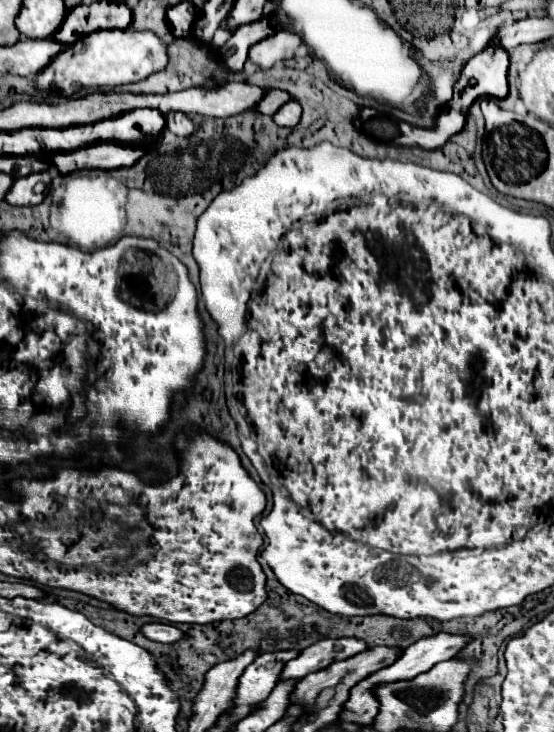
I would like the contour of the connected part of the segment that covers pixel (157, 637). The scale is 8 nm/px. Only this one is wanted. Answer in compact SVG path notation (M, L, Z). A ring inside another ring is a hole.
M146 623L142 627L142 633L152 639L152 641L160 641L160 643L176 643L176 639L184 639L184 631L180 631L174 625L168 623Z

